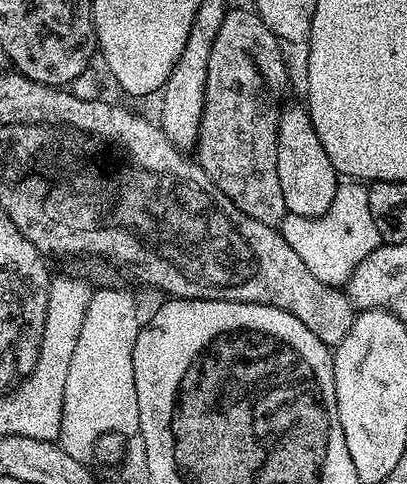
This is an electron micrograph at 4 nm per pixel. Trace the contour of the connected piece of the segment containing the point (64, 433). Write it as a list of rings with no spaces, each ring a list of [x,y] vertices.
[[[96,287],[89,298],[89,310],[85,310],[85,322],[81,322],[81,338],[77,338],[77,346],[73,349],[73,358],[69,358],[69,375],[65,378],[65,402],[61,410],[61,430],[59,431],[58,444],[72,458],[87,462],[92,459],[94,443],[101,434],[110,431],[119,431],[128,438],[134,437],[139,431],[139,411],[137,410],[137,386],[133,378],[133,346],[137,342],[137,334],[141,327],[139,320],[139,308],[135,305],[135,296],[131,292],[126,292],[123,288],[98,288]]]

